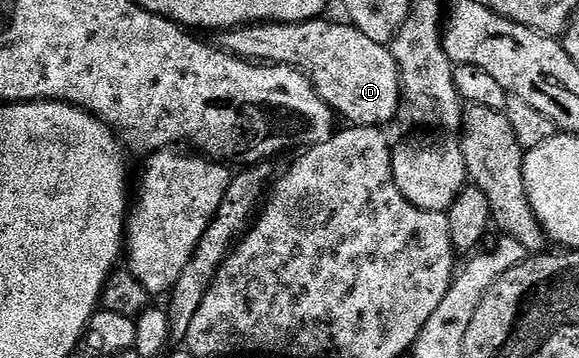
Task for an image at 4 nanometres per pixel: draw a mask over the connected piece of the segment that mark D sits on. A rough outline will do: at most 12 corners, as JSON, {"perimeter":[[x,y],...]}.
{"perimeter":[[351,23],[243,24],[219,47],[303,72],[333,113],[397,119],[400,71]]}

